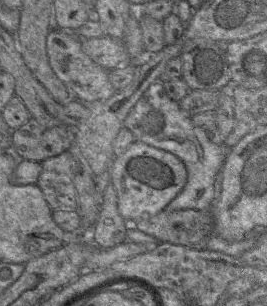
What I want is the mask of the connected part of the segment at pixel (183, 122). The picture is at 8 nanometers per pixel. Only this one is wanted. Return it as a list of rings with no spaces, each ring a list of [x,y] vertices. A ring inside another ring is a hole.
[[[155,81],[144,92],[124,121],[137,141],[167,151],[177,156],[187,170],[187,182],[180,193],[166,206],[166,211],[194,209],[212,210],[212,201],[220,197],[221,171],[229,149],[211,142],[207,131],[194,125],[192,116],[186,114],[164,91],[162,81]]]

